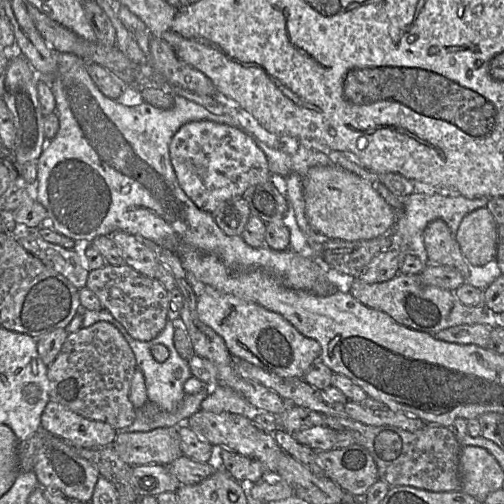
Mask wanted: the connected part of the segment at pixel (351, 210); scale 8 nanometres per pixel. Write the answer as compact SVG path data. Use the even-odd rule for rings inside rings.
M339 165L315 166L302 178L305 214L310 226L328 239L346 241L369 240L389 233L396 222L397 212L374 190L372 183Z

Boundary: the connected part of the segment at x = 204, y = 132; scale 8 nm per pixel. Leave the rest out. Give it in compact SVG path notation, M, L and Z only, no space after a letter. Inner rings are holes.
M214 121L184 124L169 144L170 162L180 188L200 210L212 213L221 203L240 198L250 186L270 181L268 160L256 141L239 128Z

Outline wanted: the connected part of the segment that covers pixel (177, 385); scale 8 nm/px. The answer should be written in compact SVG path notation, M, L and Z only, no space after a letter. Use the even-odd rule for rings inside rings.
M104 308L100 311L82 310L82 317L82 328L90 327L98 322L108 322L119 330L135 356L137 369L140 369L143 373L148 401L159 406L161 411L174 412L185 396L183 392L184 383L192 377L187 361L179 356L173 345L173 336L177 322L168 320L164 329L157 337L148 342L142 342L132 338L125 328ZM155 345L163 345L168 349L169 355L165 361L157 362L153 358L151 350Z

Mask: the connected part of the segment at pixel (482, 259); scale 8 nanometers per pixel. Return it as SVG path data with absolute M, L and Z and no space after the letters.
M486 207L463 217L455 240L469 266L483 266L496 258L497 226Z

